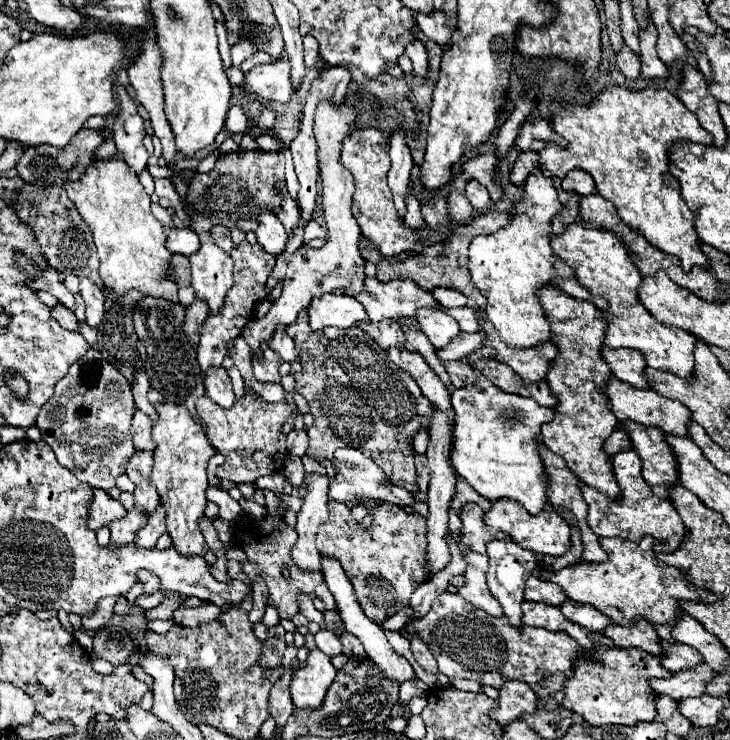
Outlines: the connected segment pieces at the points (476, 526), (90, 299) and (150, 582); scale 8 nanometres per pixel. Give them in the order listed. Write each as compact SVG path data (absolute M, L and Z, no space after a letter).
M468 504L464 506L464 510L460 510L460 520L462 520L462 542L468 550L472 552L480 552L486 554L486 542L494 540L494 538L508 538L504 532L500 530L492 530L482 522L484 510L476 504Z
M80 278L80 296L84 298L86 304L86 322L90 326L98 326L104 316L102 290L90 278Z
M138 570L136 580L142 582L146 594L154 594L154 592L160 590L160 578L156 578L156 574L152 574L148 570Z

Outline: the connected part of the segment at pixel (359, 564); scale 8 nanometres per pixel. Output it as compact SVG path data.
M328 502L328 520L320 526L316 536L318 552L324 556L334 556L342 564L346 576L350 578L358 602L364 610L364 614L372 622L384 622L394 612L408 606L412 592L428 578L426 572L426 518L416 512L406 512L400 506L392 506L388 502L378 502L370 510L370 524L366 528L360 526L358 520L354 520L350 508L340 502Z

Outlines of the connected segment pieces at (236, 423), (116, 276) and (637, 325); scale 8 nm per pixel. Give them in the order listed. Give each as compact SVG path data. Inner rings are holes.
M244 388L244 396L236 398L234 406L228 410L216 406L212 398L204 394L196 400L196 412L202 422L206 422L206 434L214 448L226 456L226 462L216 470L220 480L230 480L234 484L256 482L260 476L278 472L280 462L286 462L288 448L286 436L282 434L282 424L292 412L288 402L266 402L250 388Z
M94 154L94 162L86 168L84 176L78 182L66 182L64 190L92 230L100 258L98 272L108 288L114 288L120 296L138 288L146 296L158 296L172 302L178 300L178 286L172 282L168 270L172 252L164 246L164 228L154 218L150 210L150 196L138 182L136 172L128 170L128 164L120 158L120 154L114 154L108 160L100 160Z
M574 222L566 226L566 230L556 236L552 234L550 246L556 256L560 256L576 274L578 282L590 292L598 294L608 302L608 310L602 312L606 320L606 336L604 344L608 348L632 348L638 350L646 364L652 368L668 370L676 376L690 378L694 370L694 346L696 338L676 326L664 326L652 318L652 314L638 300L638 286L642 282L638 268L632 264L624 244L612 234L604 230L588 230L582 224Z

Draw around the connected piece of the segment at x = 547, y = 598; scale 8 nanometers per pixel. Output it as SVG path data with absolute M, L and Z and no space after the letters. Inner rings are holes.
M530 576L524 588L524 600L544 602L548 606L560 606L560 602L564 602L566 596L564 590L560 590L560 586L554 586L552 582L544 582L538 576Z

